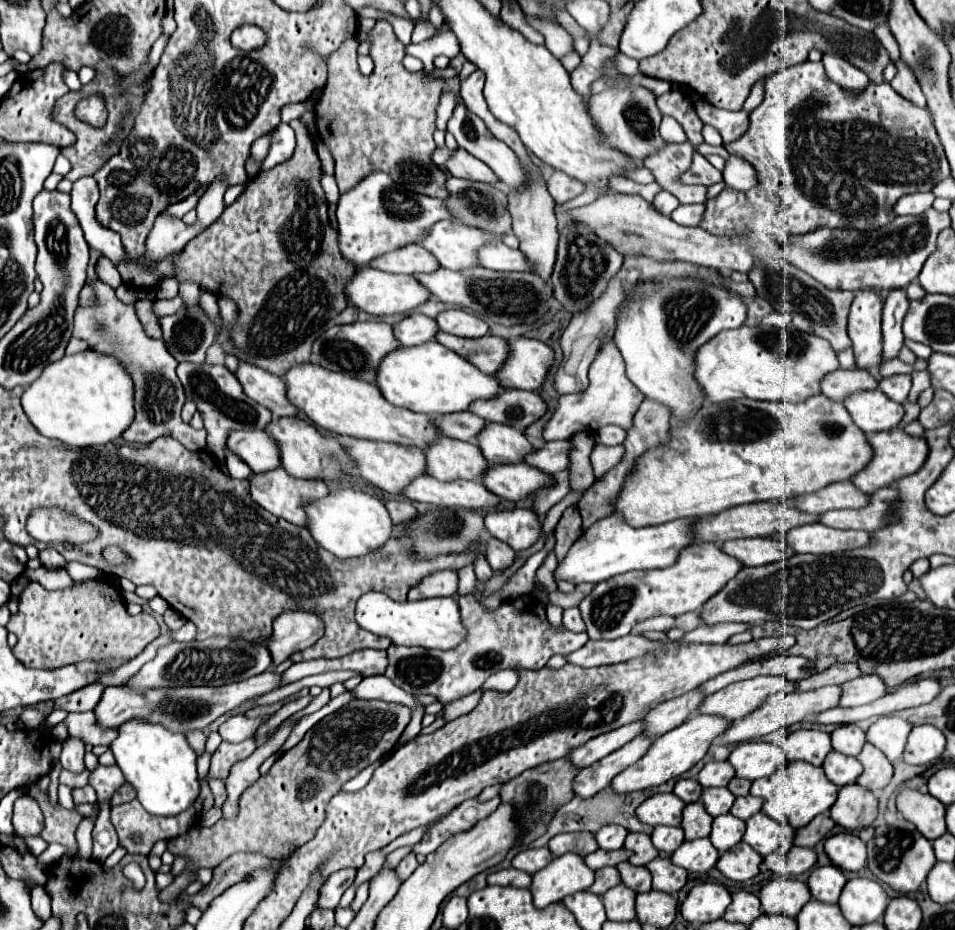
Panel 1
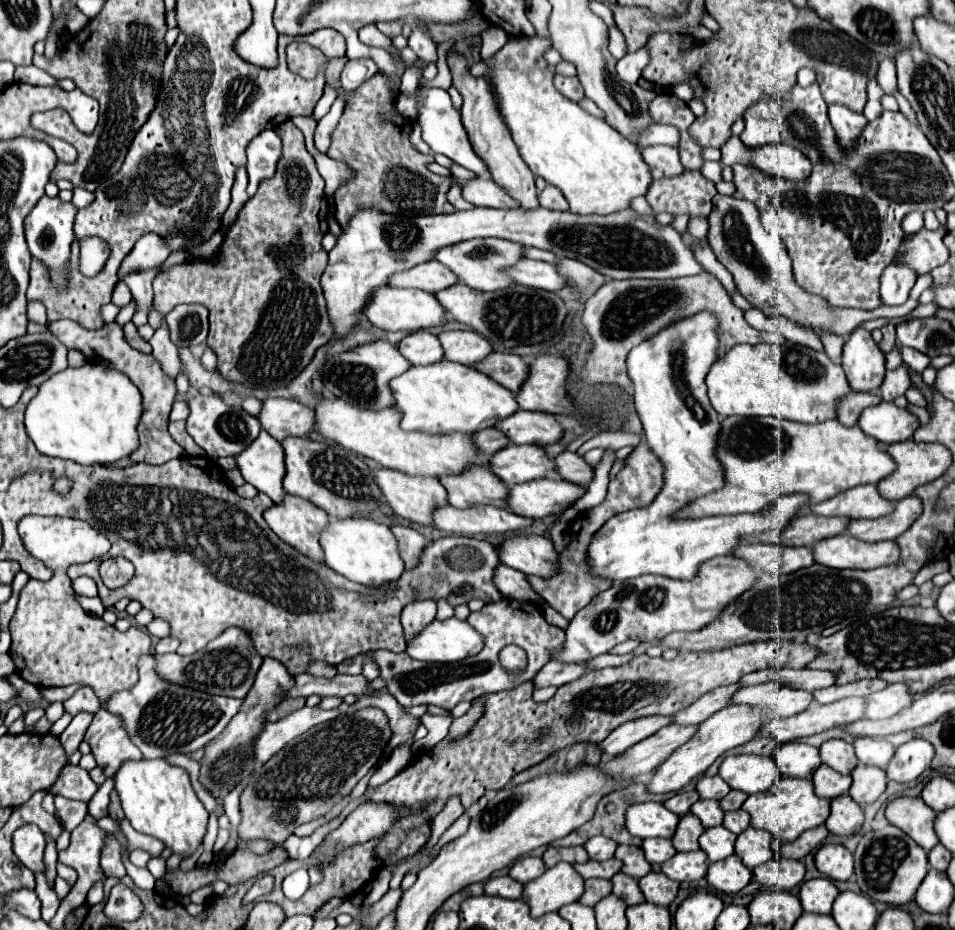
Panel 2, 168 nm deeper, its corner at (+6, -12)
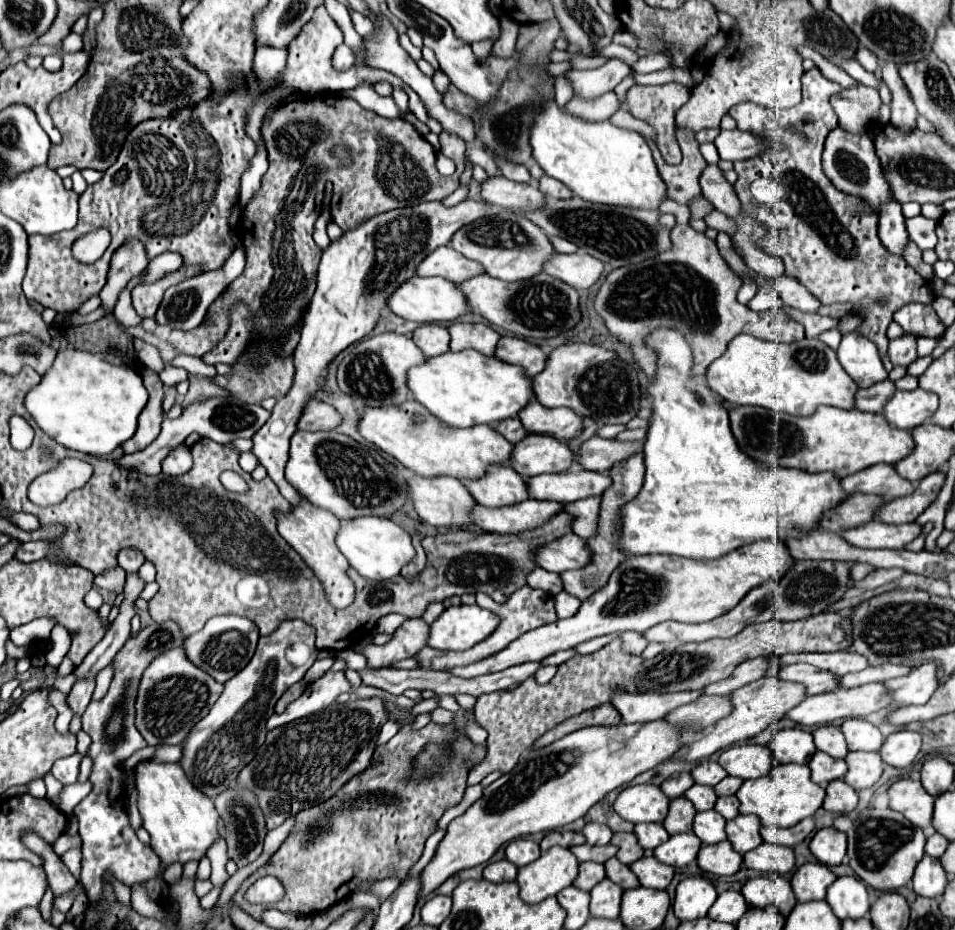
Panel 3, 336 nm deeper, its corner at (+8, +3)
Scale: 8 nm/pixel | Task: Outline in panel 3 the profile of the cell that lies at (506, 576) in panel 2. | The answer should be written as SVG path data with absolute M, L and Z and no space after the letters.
M535 567L527 575L527 585L533 587L533 589L541 589L541 591L545 591L549 595L557 595L563 589L561 581L559 581L559 575L551 573L551 571L545 571L541 567Z

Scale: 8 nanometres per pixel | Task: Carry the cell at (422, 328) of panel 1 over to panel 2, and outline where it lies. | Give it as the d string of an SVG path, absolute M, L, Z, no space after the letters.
M419 330L405 336L397 348L411 364L417 364L417 366L435 364L443 358L443 348L439 338L427 330Z

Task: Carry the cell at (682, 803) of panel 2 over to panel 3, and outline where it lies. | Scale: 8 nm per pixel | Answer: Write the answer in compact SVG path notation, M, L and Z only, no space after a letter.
M679 773L679 775L669 777L667 781L663 781L661 791L663 791L669 799L677 799L677 797L681 797L693 783L695 783L695 781L693 781L691 773Z

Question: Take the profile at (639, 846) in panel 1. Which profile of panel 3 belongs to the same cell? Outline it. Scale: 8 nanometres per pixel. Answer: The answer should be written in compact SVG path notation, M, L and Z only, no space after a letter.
M627 833L627 837L623 837L623 841L619 841L619 853L617 859L631 865L635 861L639 861L643 857L643 847L639 845L637 837L633 833Z

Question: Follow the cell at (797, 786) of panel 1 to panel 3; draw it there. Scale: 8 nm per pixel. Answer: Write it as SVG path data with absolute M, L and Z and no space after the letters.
M775 765L769 775L759 779L749 779L741 785L737 797L739 797L739 811L743 815L753 813L761 819L763 825L775 825L775 827L791 827L799 823L805 817L813 817L815 811L823 805L825 789L811 781L807 765Z

